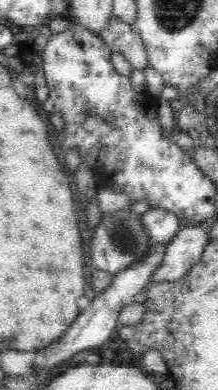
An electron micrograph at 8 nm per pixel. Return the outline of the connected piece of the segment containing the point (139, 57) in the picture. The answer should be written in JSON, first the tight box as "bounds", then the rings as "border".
{"bounds":[99,16,149,70],"border":[[[113,16],[99,37],[113,53],[123,54],[135,70],[145,70],[149,66],[145,45],[134,26],[125,24]]]}

